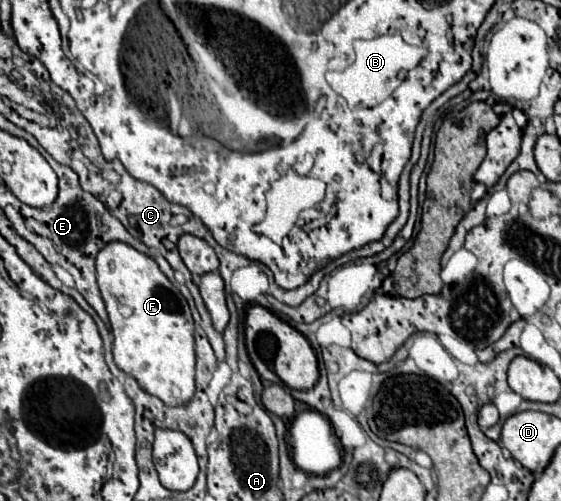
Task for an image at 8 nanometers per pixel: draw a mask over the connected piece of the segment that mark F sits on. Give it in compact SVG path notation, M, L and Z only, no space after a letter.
M109 242L97 254L97 284L107 306L113 340L113 356L115 364L129 376L137 380L137 384L157 396L167 406L187 406L195 394L195 328L191 310L183 294L167 280L157 262L135 248L123 242Z

